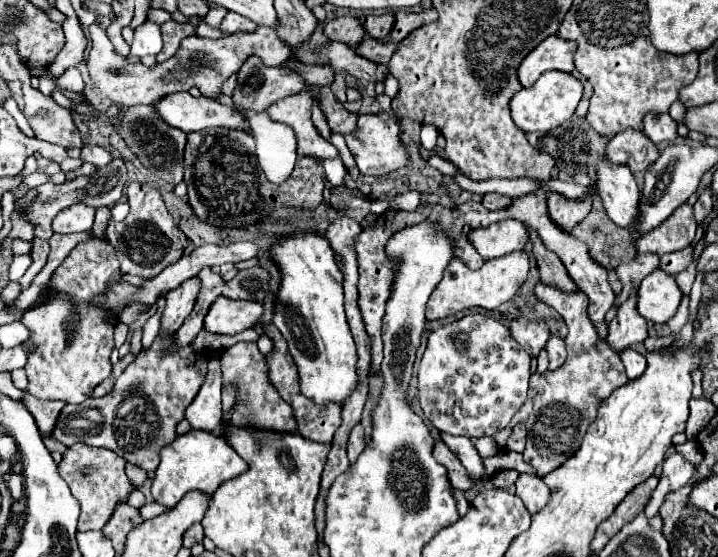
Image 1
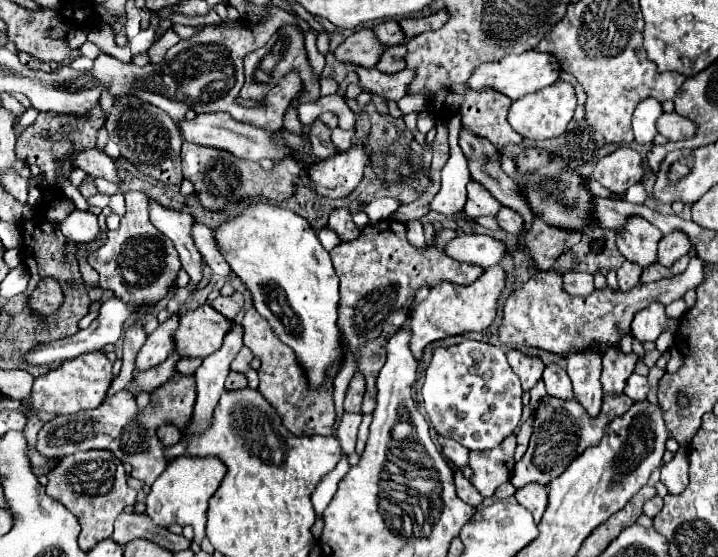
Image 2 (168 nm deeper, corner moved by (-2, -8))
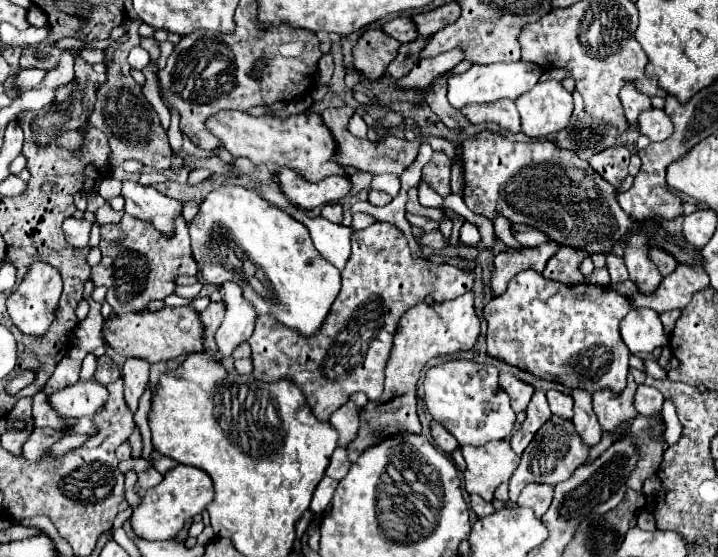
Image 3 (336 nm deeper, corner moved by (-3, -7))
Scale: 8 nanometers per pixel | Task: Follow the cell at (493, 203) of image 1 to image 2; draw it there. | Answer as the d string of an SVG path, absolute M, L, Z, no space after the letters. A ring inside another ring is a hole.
M501 206L495 218L497 218L497 224L499 224L505 232L519 234L519 232L523 230L523 218L521 218L517 212L513 212L511 208L507 208L507 206Z

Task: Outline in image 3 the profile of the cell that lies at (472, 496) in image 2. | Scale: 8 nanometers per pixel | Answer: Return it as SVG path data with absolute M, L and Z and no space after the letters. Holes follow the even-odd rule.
M472 495L472 497L470 497L470 507L472 507L472 511L476 513L478 519L494 513L494 505L492 505L492 503L486 503L486 501L480 499L478 495Z

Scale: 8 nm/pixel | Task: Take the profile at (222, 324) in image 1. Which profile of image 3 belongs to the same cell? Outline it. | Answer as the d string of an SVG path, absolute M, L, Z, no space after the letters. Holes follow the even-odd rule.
M164 307L160 311L138 311L126 315L114 315L104 319L102 327L104 341L122 357L136 357L148 363L176 359L192 351L204 351L202 327L194 307Z

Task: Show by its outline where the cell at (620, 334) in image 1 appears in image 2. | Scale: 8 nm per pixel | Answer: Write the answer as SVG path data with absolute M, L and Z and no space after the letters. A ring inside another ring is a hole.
M619 346L607 348L603 356L603 374L601 374L601 384L605 394L619 394L625 388L627 376L635 370L639 356L635 352L625 354Z

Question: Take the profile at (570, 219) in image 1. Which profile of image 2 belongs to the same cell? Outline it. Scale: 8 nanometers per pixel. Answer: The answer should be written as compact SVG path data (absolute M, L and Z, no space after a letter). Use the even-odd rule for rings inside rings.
M535 216L535 222L533 222L533 228L529 230L529 234L523 240L519 240L519 250L529 248L531 260L537 264L539 270L547 272L553 268L555 260L567 248L579 244L581 236L583 234L579 230L557 228L557 226L545 224L543 216Z

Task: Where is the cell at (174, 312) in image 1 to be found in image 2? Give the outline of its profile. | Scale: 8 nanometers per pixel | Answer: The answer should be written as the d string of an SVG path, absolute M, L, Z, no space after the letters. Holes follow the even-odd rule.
M179 312L171 314L165 322L161 322L149 336L145 346L139 350L137 356L137 370L147 370L155 364L161 364L173 350L175 350L175 330L179 326Z

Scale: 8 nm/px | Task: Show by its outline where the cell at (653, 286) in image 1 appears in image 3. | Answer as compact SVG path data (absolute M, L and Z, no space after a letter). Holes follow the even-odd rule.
M644 307L630 311L620 321L620 335L632 355L652 353L656 347L668 345L668 335L662 329L658 313Z

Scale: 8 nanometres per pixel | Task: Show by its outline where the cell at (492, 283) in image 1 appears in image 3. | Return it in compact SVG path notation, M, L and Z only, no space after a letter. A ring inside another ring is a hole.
M468 291L458 299L444 303L418 303L398 323L390 359L384 369L384 393L380 401L370 401L360 409L360 429L356 439L346 447L348 459L354 463L366 449L380 445L382 441L402 435L420 433L420 419L416 415L416 383L424 365L440 355L452 355L456 351L468 351L474 347L480 335L480 319L474 313L474 295Z

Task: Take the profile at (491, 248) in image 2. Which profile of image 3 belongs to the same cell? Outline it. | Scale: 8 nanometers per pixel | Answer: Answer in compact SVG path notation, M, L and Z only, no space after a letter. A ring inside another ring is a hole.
M428 231L428 233L422 233L420 237L416 237L416 241L424 247L446 247L448 241L442 237L440 231Z

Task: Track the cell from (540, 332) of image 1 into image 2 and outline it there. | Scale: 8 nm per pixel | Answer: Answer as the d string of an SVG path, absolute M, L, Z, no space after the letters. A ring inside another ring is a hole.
M511 348L507 352L507 358L509 358L511 368L515 368L519 378L523 380L523 390L531 390L545 370L545 364L541 362L541 358L529 356L529 354L525 354L521 350L515 350L515 348Z

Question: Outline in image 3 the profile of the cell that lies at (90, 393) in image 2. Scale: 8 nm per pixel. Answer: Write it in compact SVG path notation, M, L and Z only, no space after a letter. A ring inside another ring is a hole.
M94 379L76 383L48 397L50 407L64 419L82 419L94 415L100 411L100 407L104 407L104 399L108 399L108 391Z

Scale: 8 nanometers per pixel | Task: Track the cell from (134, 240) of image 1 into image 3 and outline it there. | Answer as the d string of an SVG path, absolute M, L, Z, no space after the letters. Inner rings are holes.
M124 213L120 223L102 225L100 227L100 265L92 267L92 283L106 285L106 301L112 305L114 313L128 311L144 311L148 301L164 299L174 293L174 277L178 275L196 275L198 267L192 259L188 229L182 217L176 217L172 235L162 235L152 223L144 223L140 219L132 219L132 215Z

